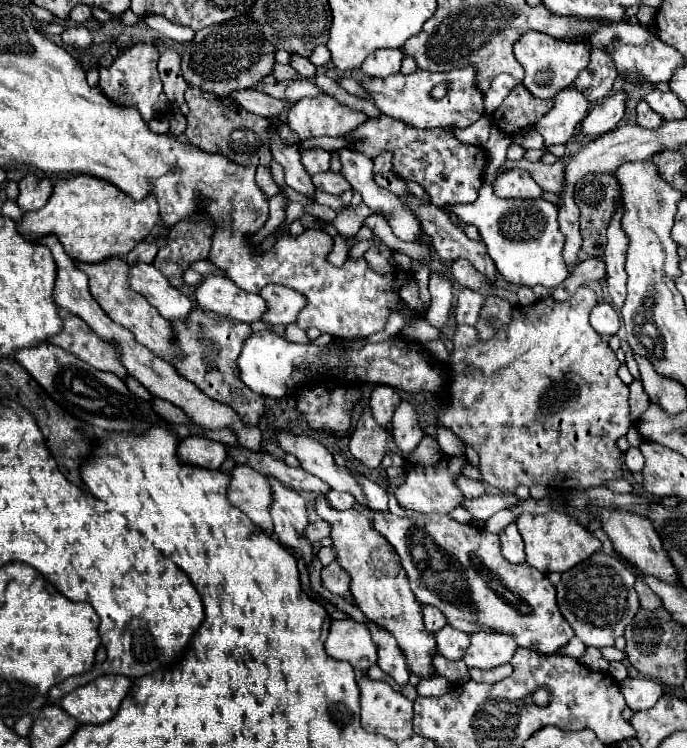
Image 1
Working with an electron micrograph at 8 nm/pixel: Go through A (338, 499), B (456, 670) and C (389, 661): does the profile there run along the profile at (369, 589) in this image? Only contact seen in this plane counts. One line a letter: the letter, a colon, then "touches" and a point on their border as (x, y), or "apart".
A: touches (338, 508)
B: touches (431, 662)
C: touches (396, 641)

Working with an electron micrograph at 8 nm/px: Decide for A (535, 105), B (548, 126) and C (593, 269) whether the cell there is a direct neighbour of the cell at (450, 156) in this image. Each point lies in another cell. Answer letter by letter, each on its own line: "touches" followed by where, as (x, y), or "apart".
A: apart
B: apart
C: apart

